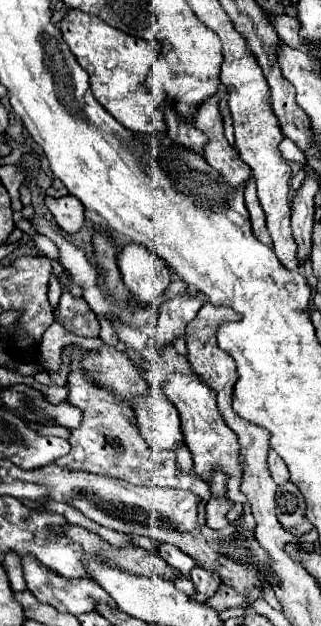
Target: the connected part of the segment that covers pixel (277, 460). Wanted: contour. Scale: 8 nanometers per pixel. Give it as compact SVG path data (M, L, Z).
M272 449L268 453L268 465L270 465L270 473L272 473L272 479L276 481L276 485L284 485L290 481L290 473L286 471L286 463L282 463L282 457L276 455Z

